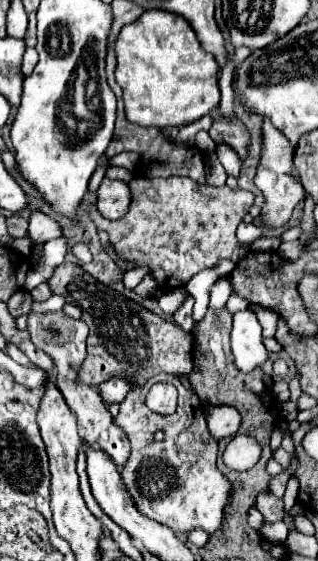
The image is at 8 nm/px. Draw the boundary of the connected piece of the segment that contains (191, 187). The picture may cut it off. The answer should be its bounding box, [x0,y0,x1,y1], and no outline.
[88,176,254,292]

